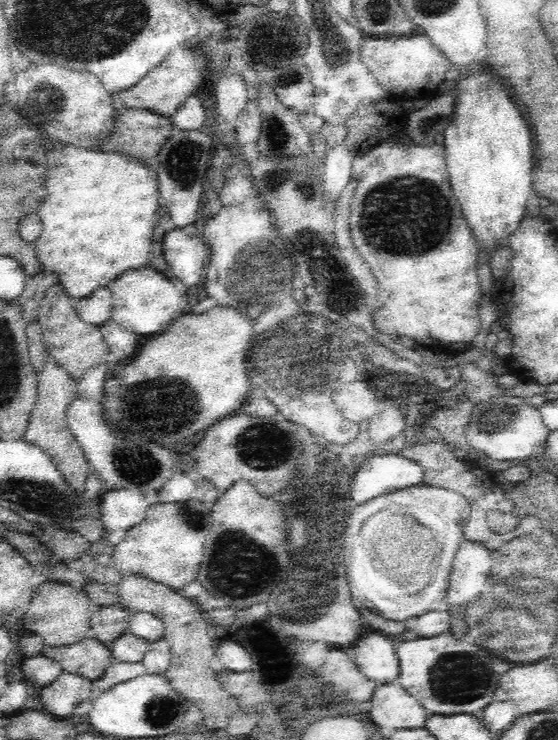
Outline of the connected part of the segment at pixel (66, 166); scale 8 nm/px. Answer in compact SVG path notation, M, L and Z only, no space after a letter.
M64 146L58 156L56 156L58 150L49 150L45 156L45 175L46 175L46 197L42 200L40 208L38 208L37 214L39 218L42 218L42 232L38 235L38 238L33 242L36 255L38 256L39 263L43 266L43 270L46 272L52 272L57 274L59 283L62 285L64 292L70 297L74 298L86 298L90 296L92 292L98 290L98 288L106 287L108 282L116 280L120 274L126 272L128 268L140 268L148 262L148 254L150 254L152 244L152 230L154 230L154 216L156 216L156 210L162 212L162 203L160 202L159 189L156 188L157 180L154 177L148 175L147 166L136 160L133 156L128 156L120 152L94 152L94 150Z

